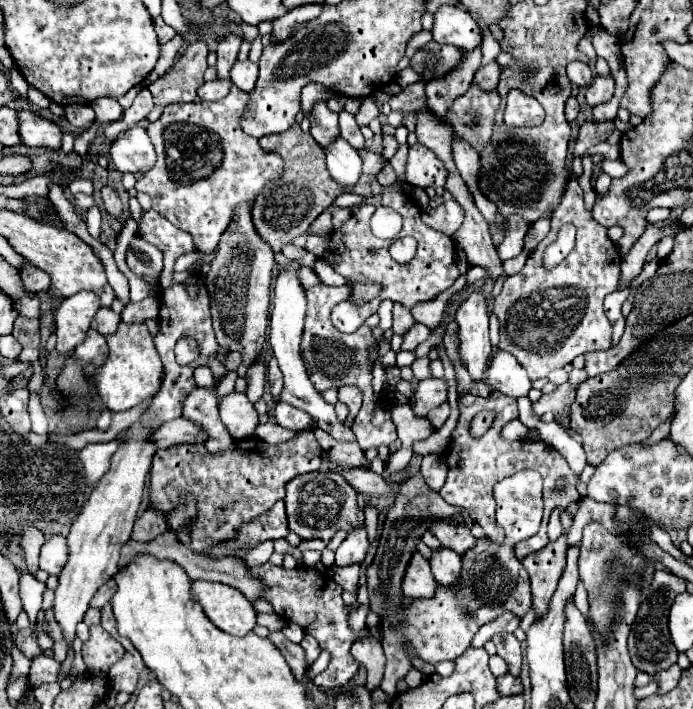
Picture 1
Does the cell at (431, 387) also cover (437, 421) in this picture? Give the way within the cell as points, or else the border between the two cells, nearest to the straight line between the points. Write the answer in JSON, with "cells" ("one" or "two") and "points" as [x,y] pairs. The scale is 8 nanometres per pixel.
{"cells":"two","points":[[426,417],[428,415],[428,412],[431,412],[433,409],[439,408],[442,404],[445,404],[448,401]]}

